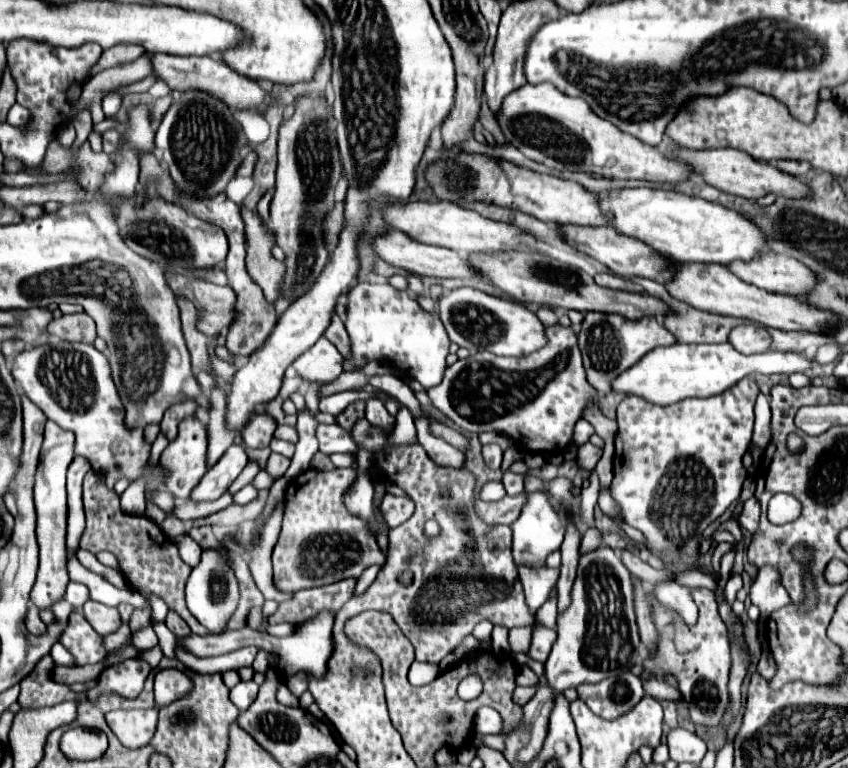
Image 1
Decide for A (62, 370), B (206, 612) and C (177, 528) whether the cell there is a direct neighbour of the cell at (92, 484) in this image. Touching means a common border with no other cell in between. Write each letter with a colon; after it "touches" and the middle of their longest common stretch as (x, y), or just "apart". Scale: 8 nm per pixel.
A: touches (101, 474)
B: touches (199, 622)
C: touches (164, 533)

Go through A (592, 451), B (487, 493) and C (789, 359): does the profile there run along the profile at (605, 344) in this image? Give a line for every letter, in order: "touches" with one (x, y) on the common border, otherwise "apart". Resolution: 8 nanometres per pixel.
A: apart
B: apart
C: touches (638, 361)

